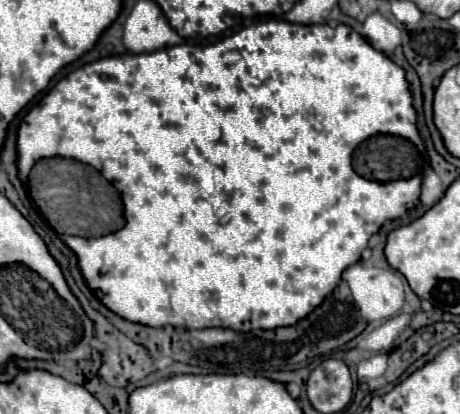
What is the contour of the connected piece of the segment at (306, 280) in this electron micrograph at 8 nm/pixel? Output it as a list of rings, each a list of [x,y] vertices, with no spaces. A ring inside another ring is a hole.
[[[269,19],[246,26],[240,33],[208,47],[182,43],[152,53],[126,53],[118,57],[106,57],[72,71],[62,81],[58,81],[44,97],[44,101],[24,117],[18,129],[18,169],[20,180],[26,184],[30,169],[38,159],[42,159],[38,161],[38,167],[34,167],[34,179],[28,183],[30,197],[40,207],[42,215],[48,219],[54,231],[63,235],[60,236],[61,240],[78,255],[80,269],[90,289],[110,311],[122,319],[148,327],[184,325],[186,329],[226,327],[234,331],[252,331],[288,327],[304,319],[326,299],[328,293],[332,293],[332,289],[340,283],[344,269],[362,259],[362,251],[368,247],[370,235],[378,233],[386,221],[396,219],[418,205],[422,179],[410,181],[410,177],[420,175],[426,169],[428,159],[420,153],[416,143],[424,142],[416,125],[416,109],[412,105],[410,85],[402,67],[398,67],[384,53],[370,47],[370,43],[348,25],[298,25],[286,20]],[[372,135],[374,159],[378,159],[382,167],[390,167],[390,175],[386,175],[388,183],[362,179],[352,169],[354,149],[362,143],[362,139]]]

